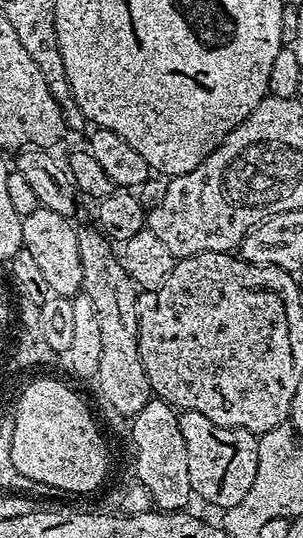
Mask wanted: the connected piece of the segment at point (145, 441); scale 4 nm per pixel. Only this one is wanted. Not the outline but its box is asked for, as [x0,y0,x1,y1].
[131,398,193,512]

